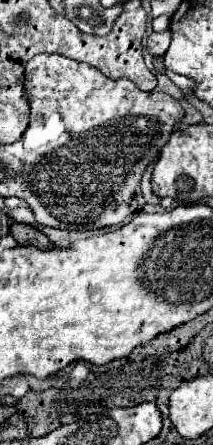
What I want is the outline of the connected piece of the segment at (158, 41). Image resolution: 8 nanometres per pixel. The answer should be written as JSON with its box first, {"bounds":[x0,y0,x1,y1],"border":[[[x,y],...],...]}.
{"bounds":[146,30,170,56],"border":[[[166,30],[166,32],[162,32],[162,34],[156,34],[156,32],[154,32],[154,34],[150,34],[148,40],[146,40],[146,48],[148,48],[148,52],[150,52],[152,56],[164,56],[168,44],[170,44],[170,30]]]}

